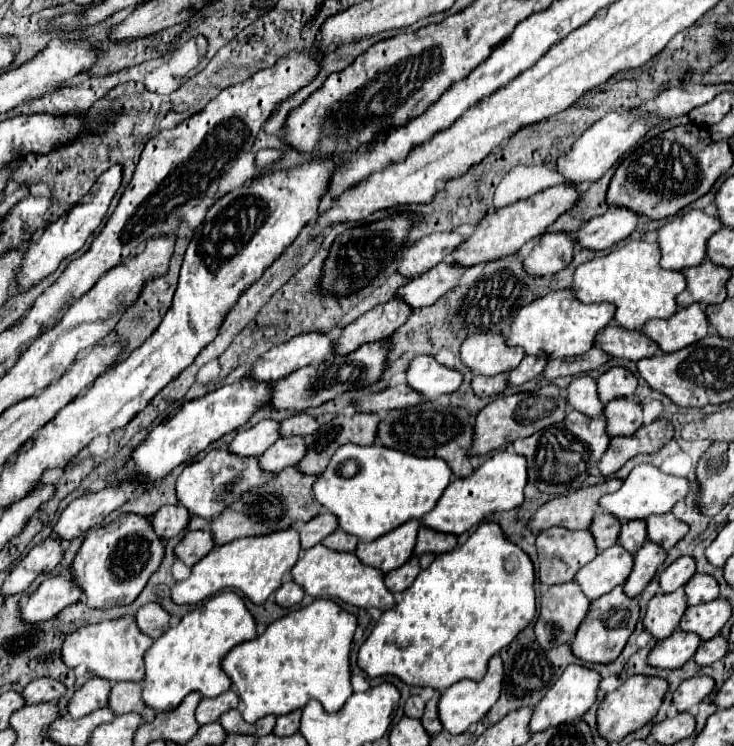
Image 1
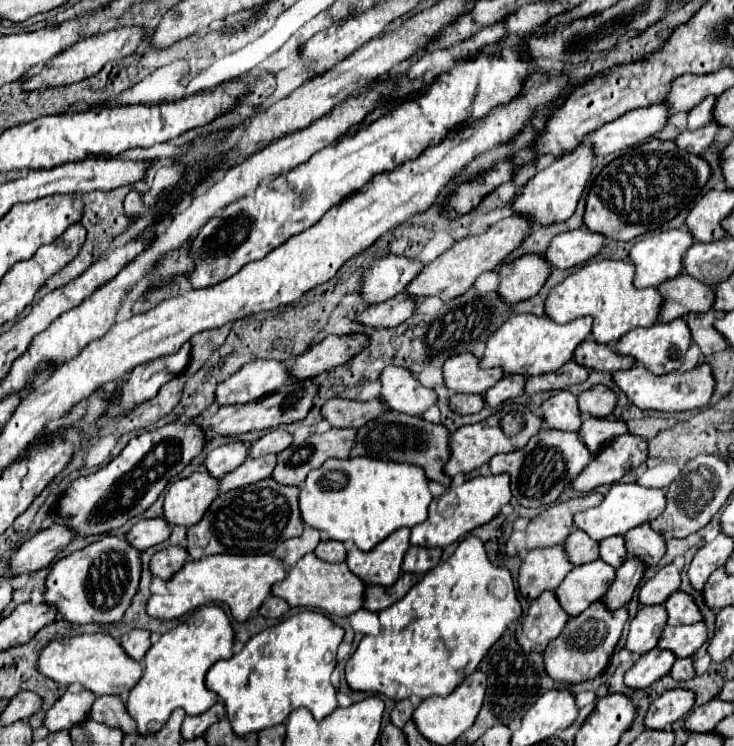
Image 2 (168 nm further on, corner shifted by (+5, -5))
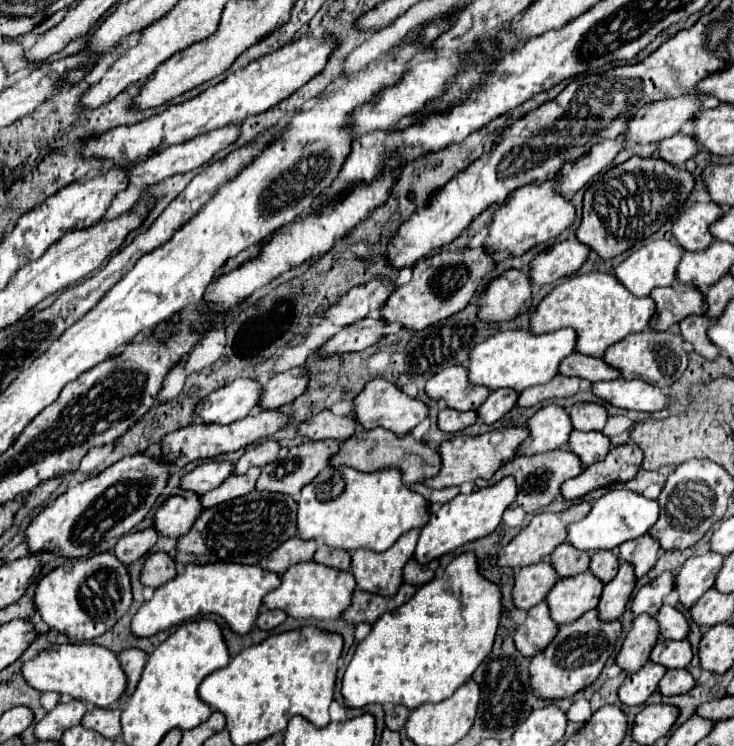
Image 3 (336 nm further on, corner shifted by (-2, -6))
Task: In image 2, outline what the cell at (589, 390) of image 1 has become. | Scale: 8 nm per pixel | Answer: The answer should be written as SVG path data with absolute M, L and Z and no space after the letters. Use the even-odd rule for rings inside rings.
M558 391L542 403L542 419L552 429L560 431L578 431L582 415L576 405L576 395L570 391Z

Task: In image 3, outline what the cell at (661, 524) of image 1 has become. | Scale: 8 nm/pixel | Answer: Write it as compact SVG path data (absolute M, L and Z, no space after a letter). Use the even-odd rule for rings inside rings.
M643 534L635 540L627 540L619 546L619 558L635 566L637 578L645 576L655 566L659 552L661 552L661 544L649 534Z

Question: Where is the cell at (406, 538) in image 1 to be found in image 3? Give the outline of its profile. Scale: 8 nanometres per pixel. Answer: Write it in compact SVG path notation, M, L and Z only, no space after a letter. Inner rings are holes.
M409 530L389 550L385 550L381 554L373 552L373 550L355 550L351 554L351 572L357 580L357 586L367 592L381 594L381 596L395 596L399 586L403 584L403 566L413 556L417 538L419 538L419 530Z

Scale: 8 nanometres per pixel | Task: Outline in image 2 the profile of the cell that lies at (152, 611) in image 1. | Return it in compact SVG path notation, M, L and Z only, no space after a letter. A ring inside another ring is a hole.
M134 629L128 635L120 637L120 645L134 661L142 661L146 651L150 649L150 633L142 629Z

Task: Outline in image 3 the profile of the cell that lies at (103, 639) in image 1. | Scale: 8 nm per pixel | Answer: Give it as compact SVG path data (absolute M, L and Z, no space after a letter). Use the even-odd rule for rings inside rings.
M89 642L59 644L57 648L43 650L37 658L23 664L23 676L33 688L41 692L55 690L101 708L115 706L127 690L127 674L123 672L119 658L109 648Z

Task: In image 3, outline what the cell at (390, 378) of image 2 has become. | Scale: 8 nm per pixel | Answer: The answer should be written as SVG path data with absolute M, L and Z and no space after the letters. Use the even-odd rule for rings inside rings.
M375 378L371 382L367 382L367 386L363 388L363 392L355 398L355 418L359 420L359 424L363 428L375 428L375 426L383 426L391 432L395 432L397 436L411 432L411 428L415 428L419 422L423 422L429 416L429 406L417 398L407 396L397 384L385 380L385 378Z

